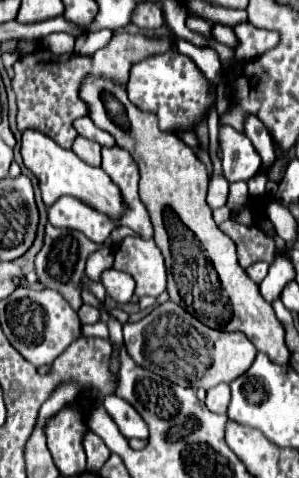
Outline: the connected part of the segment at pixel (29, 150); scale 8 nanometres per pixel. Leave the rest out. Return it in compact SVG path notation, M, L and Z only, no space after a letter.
M32 128L24 130L22 132L22 158L24 158L24 166L38 178L42 200L46 206L52 206L60 196L70 194L70 196L78 196L80 200L86 200L92 208L102 210L110 218L118 218L124 212L120 190L108 178L108 174L102 168L86 164L72 150L64 150L52 138L46 138L46 134L32 130Z

